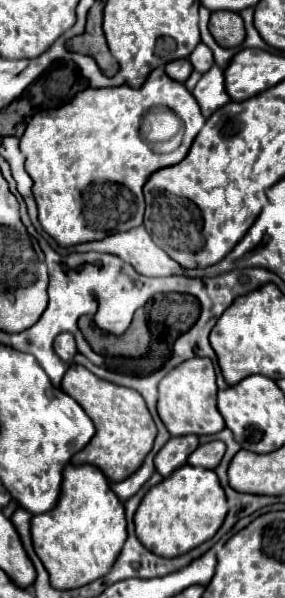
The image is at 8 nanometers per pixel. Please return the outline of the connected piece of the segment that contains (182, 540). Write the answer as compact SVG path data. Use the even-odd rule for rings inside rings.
M183 465L161 483L153 485L135 513L135 533L139 541L161 557L179 557L193 547L209 541L227 515L225 491L213 471Z

